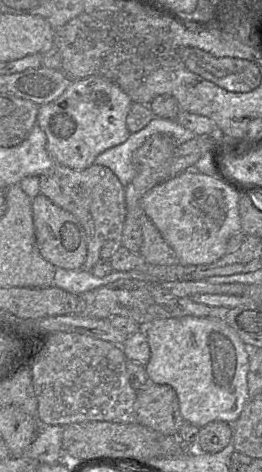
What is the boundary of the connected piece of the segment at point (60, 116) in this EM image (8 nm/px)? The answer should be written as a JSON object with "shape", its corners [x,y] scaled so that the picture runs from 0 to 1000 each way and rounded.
{"shape":[[[351,159],[275,172],[206,214],[153,222],[141,263],[179,288],[179,322],[210,347],[317,360],[401,318],[477,301],[496,278],[481,250],[508,212],[435,174]]]}

